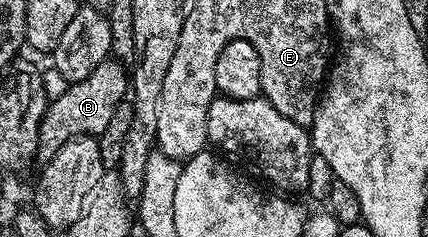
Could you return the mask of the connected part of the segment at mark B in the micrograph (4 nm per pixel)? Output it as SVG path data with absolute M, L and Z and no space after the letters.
M110 60L108 64L95 67L91 75L82 81L74 81L63 95L48 102L45 118L41 121L41 148L40 152L46 158L55 155L63 143L69 138L78 135L100 135L111 122L116 108L126 100L131 89L131 73L119 62Z

